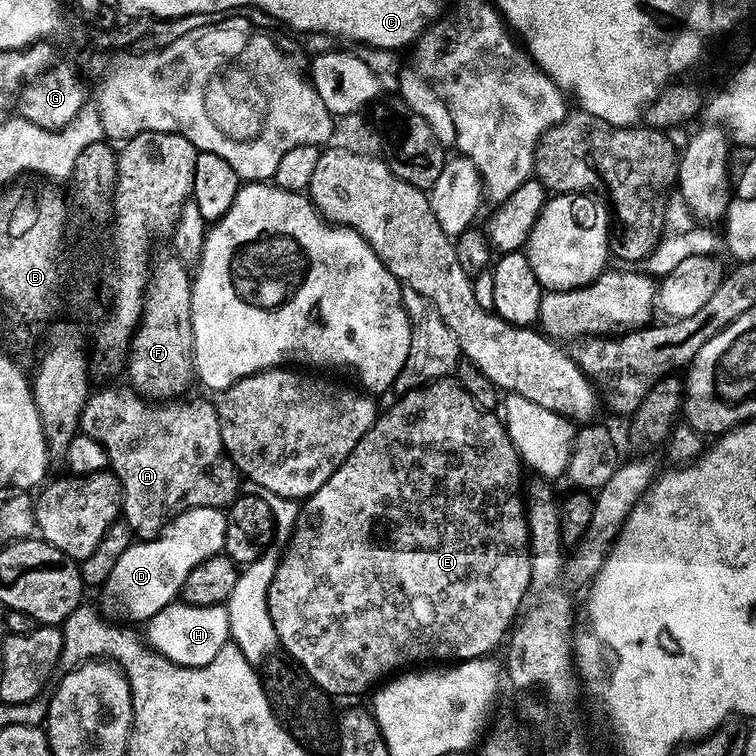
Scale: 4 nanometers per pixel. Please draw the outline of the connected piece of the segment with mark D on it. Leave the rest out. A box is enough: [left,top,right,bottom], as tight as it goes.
[102,508,227,622]

